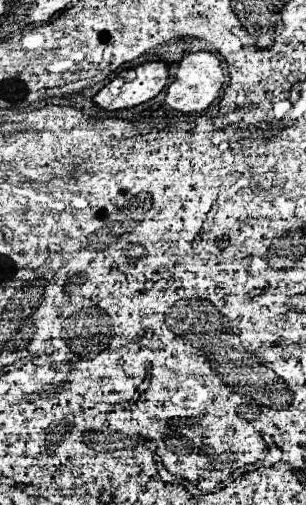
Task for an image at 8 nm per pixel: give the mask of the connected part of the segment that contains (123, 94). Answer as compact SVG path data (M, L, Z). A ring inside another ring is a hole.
M154 60L136 66L136 78L124 80L124 76L116 76L110 84L106 84L96 96L94 104L104 110L120 110L132 108L150 98L158 96L166 86L170 76L170 62Z

